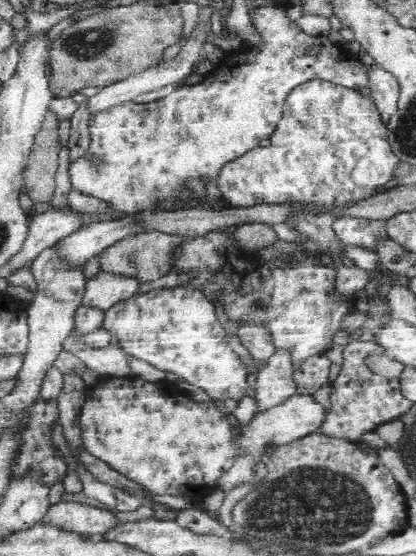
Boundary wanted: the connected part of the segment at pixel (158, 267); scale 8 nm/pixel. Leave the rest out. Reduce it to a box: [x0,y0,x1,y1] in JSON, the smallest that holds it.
[98,230,185,283]

